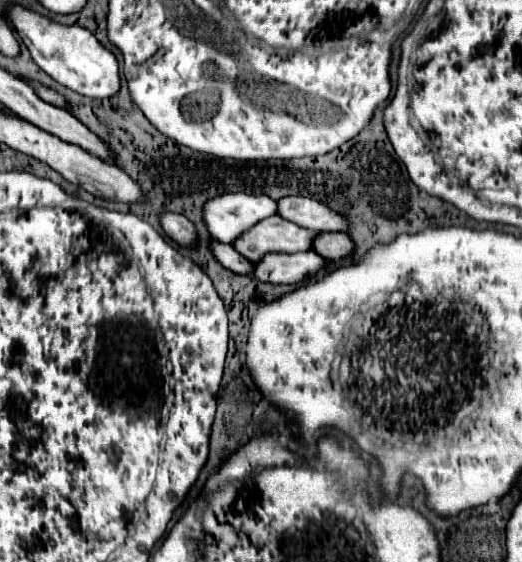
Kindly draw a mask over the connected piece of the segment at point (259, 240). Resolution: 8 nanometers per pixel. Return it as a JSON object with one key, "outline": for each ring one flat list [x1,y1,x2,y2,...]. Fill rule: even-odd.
{"outline":[[271,216,247,230,233,244,233,248,241,252,247,260,261,262,261,258,271,252,307,252,311,250,311,238,315,238,315,232,301,228,281,216]]}

